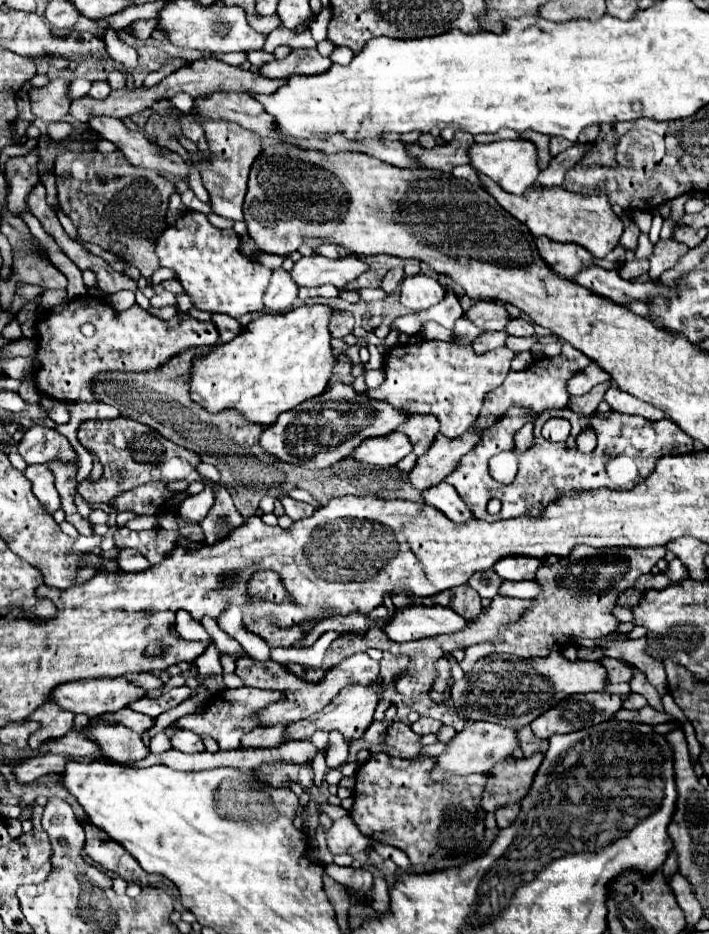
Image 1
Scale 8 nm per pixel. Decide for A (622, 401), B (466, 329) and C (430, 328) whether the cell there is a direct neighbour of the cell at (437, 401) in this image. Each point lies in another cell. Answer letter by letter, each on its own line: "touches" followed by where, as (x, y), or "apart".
A: apart
B: touches (461, 344)
C: touches (437, 339)

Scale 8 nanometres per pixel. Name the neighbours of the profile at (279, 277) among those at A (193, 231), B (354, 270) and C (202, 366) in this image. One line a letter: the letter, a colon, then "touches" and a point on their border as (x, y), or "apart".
A: touches (265, 290)
B: touches (293, 280)
C: touches (277, 312)

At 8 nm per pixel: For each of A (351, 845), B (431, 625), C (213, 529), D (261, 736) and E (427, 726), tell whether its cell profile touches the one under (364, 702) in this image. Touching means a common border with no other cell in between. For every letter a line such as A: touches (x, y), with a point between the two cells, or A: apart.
A: apart
B: apart
C: apart
D: touches (284, 733)
E: apart

